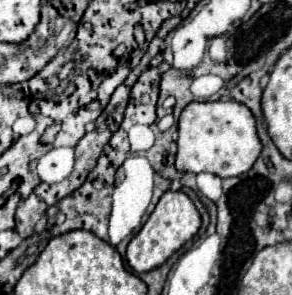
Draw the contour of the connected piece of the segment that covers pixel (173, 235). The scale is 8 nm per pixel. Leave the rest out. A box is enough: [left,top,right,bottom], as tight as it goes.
[126,190,200,272]

